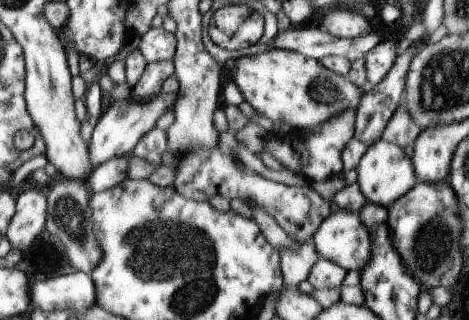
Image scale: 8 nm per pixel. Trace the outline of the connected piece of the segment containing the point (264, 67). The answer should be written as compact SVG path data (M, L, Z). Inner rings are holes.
M269 49L253 56L241 55L240 59L226 64L224 68L226 79L237 84L237 88L241 90L245 101L249 102L257 113L261 112L276 124L286 122L293 128L293 131L306 132L311 129L318 129L329 118L349 110L349 108L355 109L360 103L363 93L369 89L369 87L359 88L359 86L355 86L347 76L331 72L317 59L303 56L300 52Z

